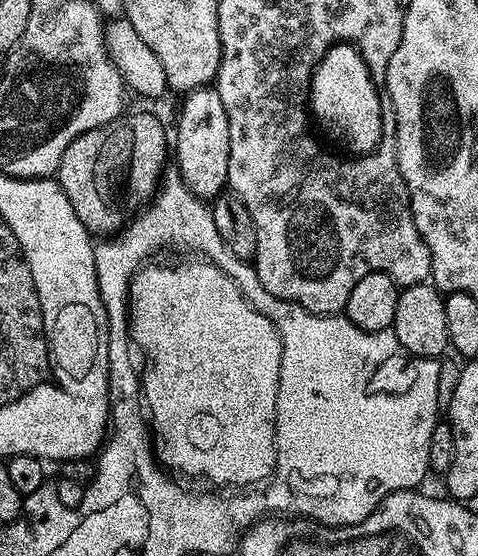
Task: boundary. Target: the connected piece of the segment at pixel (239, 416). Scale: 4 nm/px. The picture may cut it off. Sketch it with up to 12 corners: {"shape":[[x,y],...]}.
{"shape":[[147,262],[161,466],[269,480],[282,338],[215,263]]}

